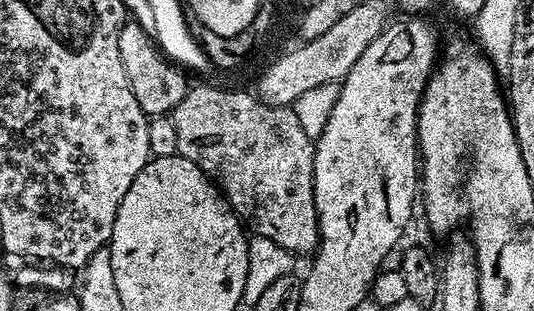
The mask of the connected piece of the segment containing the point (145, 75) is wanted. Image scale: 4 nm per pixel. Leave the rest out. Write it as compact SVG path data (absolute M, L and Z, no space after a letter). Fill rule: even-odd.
M124 20L121 35L117 35L117 52L121 55L121 67L125 67L133 99L137 99L141 111L146 113L148 118L170 115L177 103L185 99L189 88L186 77L188 74L168 58L153 40L152 34L143 30L136 21Z

